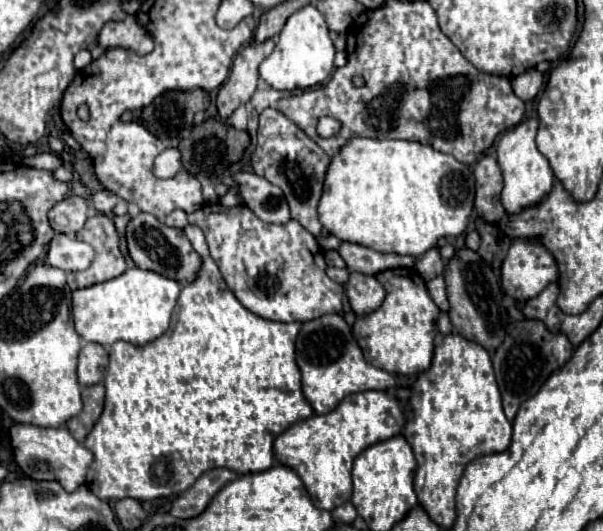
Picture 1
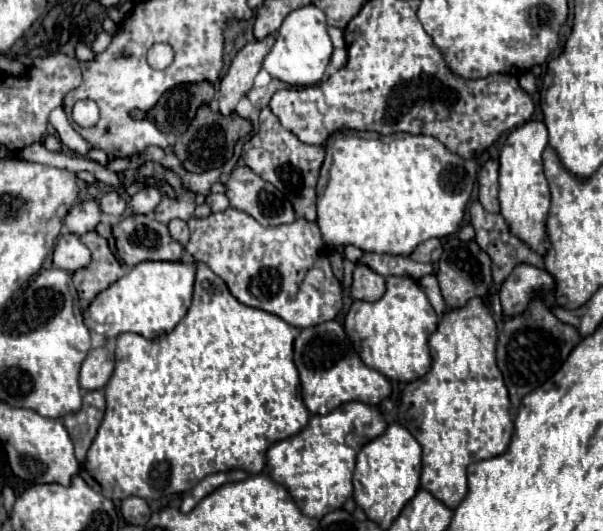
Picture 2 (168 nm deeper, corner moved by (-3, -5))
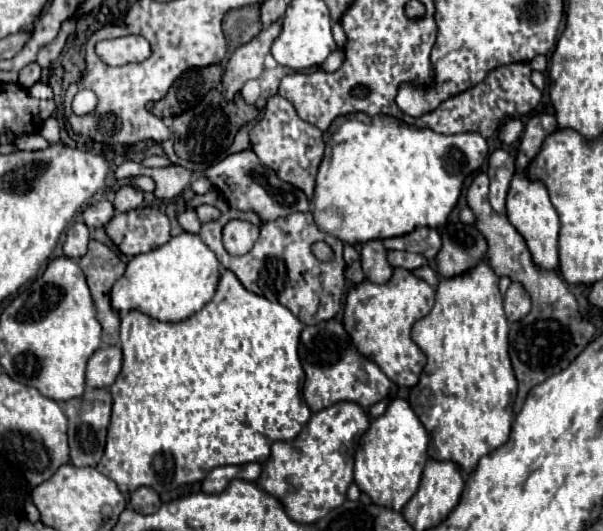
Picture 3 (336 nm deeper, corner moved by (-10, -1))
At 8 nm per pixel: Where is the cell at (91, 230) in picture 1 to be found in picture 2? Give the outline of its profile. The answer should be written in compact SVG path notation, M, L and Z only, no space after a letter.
M96 231L82 235L80 241L92 251L92 263L88 265L88 269L84 267L72 273L72 283L78 291L78 303L84 309L100 291L118 281L124 275L124 269L110 251L108 241Z

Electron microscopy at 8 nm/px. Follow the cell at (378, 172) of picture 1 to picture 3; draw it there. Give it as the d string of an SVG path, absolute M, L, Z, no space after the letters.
M391 115L373 117L371 123L347 119L329 143L331 151L325 153L319 173L317 187L313 195L313 217L317 227L323 227L323 219L333 221L333 209L341 215L339 229L333 225L323 227L323 231L335 235L343 243L365 243L371 239L387 239L411 233L417 227L441 227L449 213L453 211L465 177L479 171L487 157L487 141L479 133L457 133L441 135L431 129L409 127Z

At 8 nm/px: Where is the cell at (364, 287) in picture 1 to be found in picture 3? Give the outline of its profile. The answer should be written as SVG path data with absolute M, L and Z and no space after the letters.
M367 241L361 249L361 265L367 275L367 279L375 283L387 283L393 275L393 267L387 261L387 249L383 247L383 241Z

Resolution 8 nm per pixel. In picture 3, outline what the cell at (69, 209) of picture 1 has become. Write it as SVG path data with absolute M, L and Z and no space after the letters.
M99 201L83 211L83 221L87 223L89 229L95 229L107 225L113 215L115 215L115 207L109 201Z

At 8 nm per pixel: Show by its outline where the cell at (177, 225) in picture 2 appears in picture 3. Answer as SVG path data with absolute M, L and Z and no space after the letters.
M185 207L185 209L179 213L179 225L181 225L181 229L185 229L185 231L195 231L195 233L199 233L201 221L199 221L199 217L197 217L197 213L195 213L193 207Z

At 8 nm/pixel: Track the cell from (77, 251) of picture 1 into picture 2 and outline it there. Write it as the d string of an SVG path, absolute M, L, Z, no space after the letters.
M66 233L66 235L60 235L56 241L52 261L54 261L54 267L74 273L78 269L88 267L88 263L92 261L92 253L76 235Z

